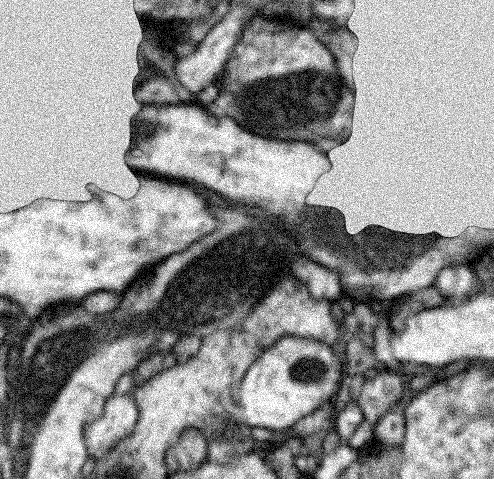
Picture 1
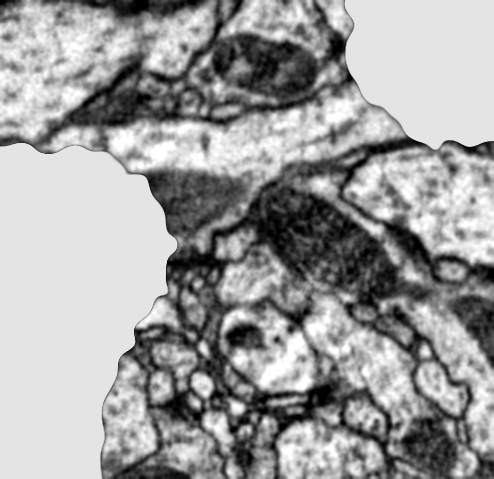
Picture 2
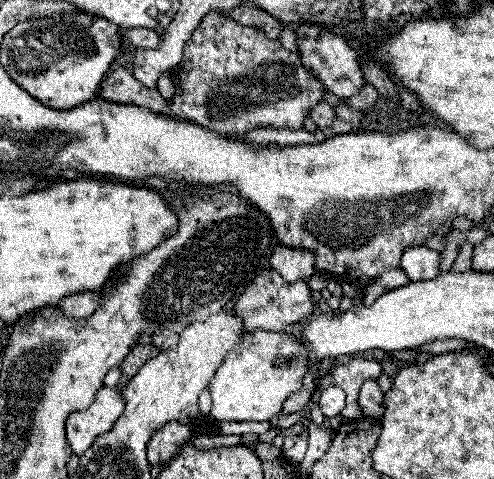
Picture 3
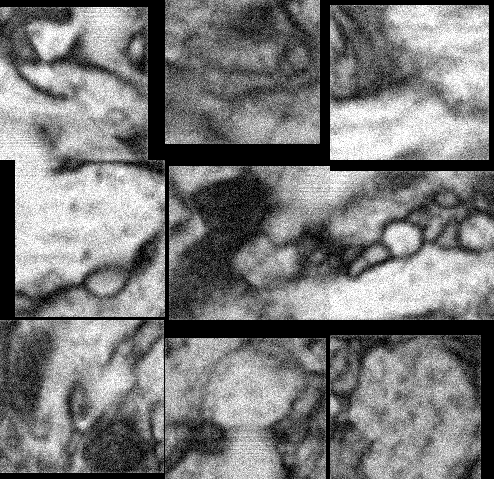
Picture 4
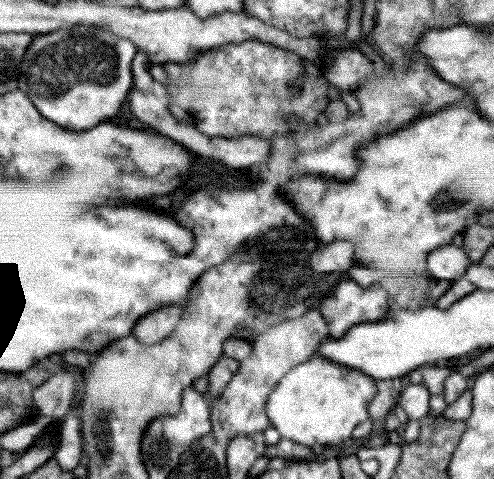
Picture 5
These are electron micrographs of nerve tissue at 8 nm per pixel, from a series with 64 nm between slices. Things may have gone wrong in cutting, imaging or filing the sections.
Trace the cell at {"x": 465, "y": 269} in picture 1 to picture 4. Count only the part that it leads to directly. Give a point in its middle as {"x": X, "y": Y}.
{"x": 403, "y": 239}

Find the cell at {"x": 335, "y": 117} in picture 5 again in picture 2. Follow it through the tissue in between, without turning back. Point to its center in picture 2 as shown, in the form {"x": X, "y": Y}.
{"x": 188, "y": 101}

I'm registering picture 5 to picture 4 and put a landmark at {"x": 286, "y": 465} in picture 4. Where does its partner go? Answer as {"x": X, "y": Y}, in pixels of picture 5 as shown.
{"x": 368, "y": 471}

